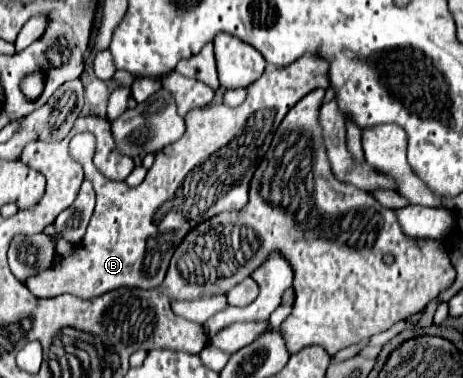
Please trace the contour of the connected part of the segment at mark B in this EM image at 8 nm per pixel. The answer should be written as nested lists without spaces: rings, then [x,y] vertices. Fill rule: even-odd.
[[[303,55],[301,59],[297,59],[295,63],[291,63],[289,67],[283,67],[283,69],[275,69],[273,65],[267,65],[265,73],[255,83],[251,83],[247,87],[247,99],[239,107],[227,107],[221,103],[221,105],[205,105],[205,107],[197,107],[197,109],[189,111],[185,115],[185,123],[187,123],[185,135],[179,141],[175,141],[173,145],[167,145],[161,151],[157,151],[155,163],[149,169],[145,181],[133,189],[128,187],[125,182],[109,180],[97,171],[93,164],[96,139],[91,133],[75,135],[70,141],[69,152],[77,163],[83,165],[84,177],[93,183],[95,193],[97,193],[97,207],[95,207],[95,213],[87,227],[87,233],[83,237],[83,241],[77,245],[77,249],[73,251],[73,255],[65,257],[59,267],[53,265],[51,269],[39,273],[37,277],[29,277],[25,281],[27,289],[35,297],[45,297],[45,299],[57,297],[63,293],[71,293],[79,299],[95,299],[95,297],[105,295],[117,287],[155,289],[157,285],[161,285],[165,279],[169,261],[173,257],[173,251],[185,239],[189,229],[195,229],[197,225],[201,225],[201,221],[207,221],[223,211],[239,211],[249,203],[249,185],[251,185],[253,173],[257,171],[263,155],[267,153],[273,133],[277,131],[281,119],[301,97],[305,97],[309,91],[313,91],[317,87],[323,87],[323,89],[329,87],[327,63],[317,55]],[[211,157],[217,163],[215,169],[219,169],[217,173],[221,173],[221,177],[215,179],[217,183],[215,181],[209,181],[209,183],[217,185],[217,187],[211,187],[209,183],[193,183],[191,185],[191,181],[187,181],[189,173],[195,167],[209,161]]]

